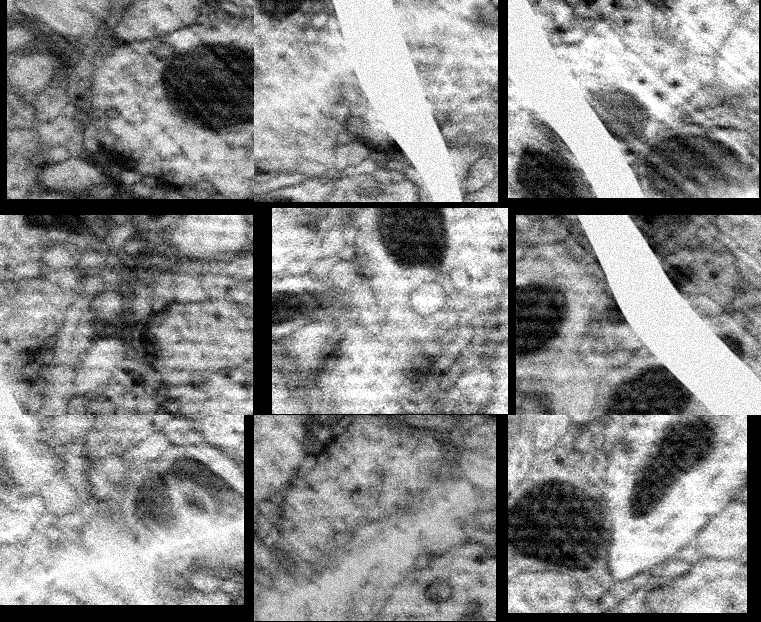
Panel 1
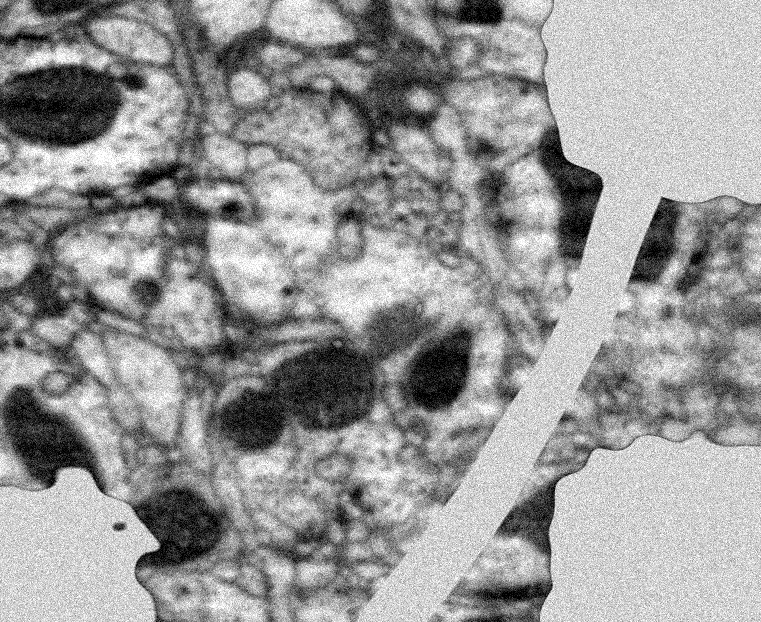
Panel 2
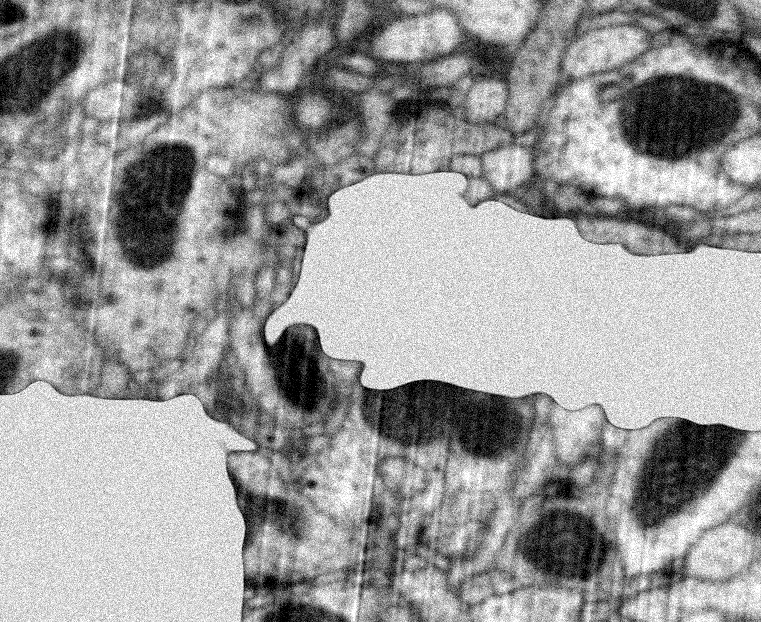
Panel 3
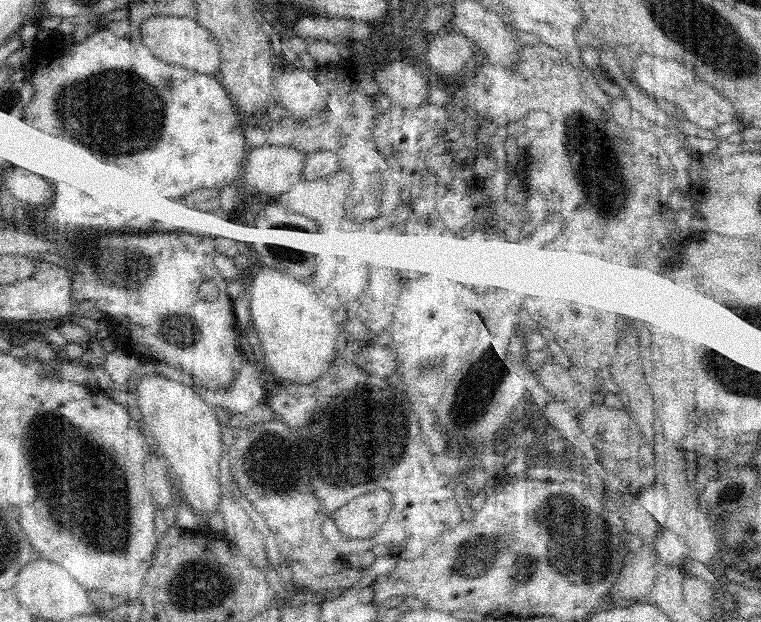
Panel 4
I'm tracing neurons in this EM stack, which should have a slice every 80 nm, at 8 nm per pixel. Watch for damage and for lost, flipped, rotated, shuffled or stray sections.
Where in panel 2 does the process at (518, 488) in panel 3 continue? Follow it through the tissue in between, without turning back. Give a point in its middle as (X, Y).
(193, 435)

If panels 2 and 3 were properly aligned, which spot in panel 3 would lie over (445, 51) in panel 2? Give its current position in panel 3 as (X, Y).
(290, 64)

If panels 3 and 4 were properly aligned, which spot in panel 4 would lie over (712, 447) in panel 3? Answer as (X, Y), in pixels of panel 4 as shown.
(58, 475)

